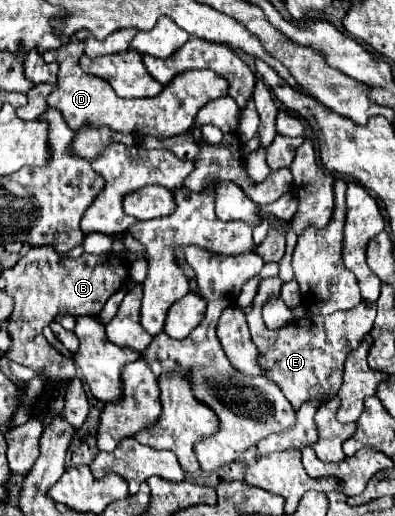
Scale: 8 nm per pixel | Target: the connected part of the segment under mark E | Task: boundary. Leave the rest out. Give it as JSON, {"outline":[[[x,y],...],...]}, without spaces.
{"outline":[[[279,277],[265,278],[258,285],[258,292],[252,301],[252,311],[248,315],[248,327],[252,341],[262,353],[262,367],[268,369],[268,377],[282,389],[294,409],[314,397],[332,399],[342,383],[344,361],[352,349],[362,343],[362,337],[370,333],[376,317],[376,305],[362,301],[348,311],[336,311],[332,315],[320,315],[310,319],[294,319],[288,327],[280,331],[266,329],[262,318],[262,308],[272,296],[279,297],[283,282]]]}

